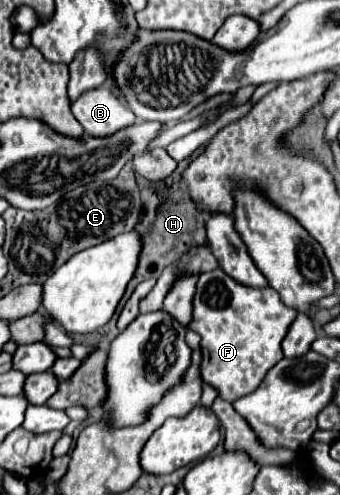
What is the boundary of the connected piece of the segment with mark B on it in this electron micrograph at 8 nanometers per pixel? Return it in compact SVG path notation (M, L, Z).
M108 87L92 89L80 97L72 103L72 113L90 137L114 135L114 131L136 123L134 113Z

